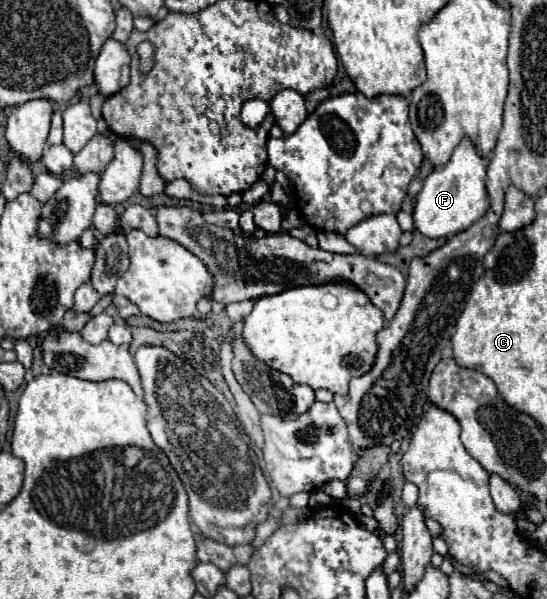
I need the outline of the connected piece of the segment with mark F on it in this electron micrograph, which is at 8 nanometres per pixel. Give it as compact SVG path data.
M463 139L455 147L447 165L435 169L423 181L423 189L417 193L415 207L413 207L415 229L425 237L439 239L439 237L465 231L479 217L483 217L483 213L489 209L489 197L485 191L485 169L487 169L487 159L477 155L469 139Z

